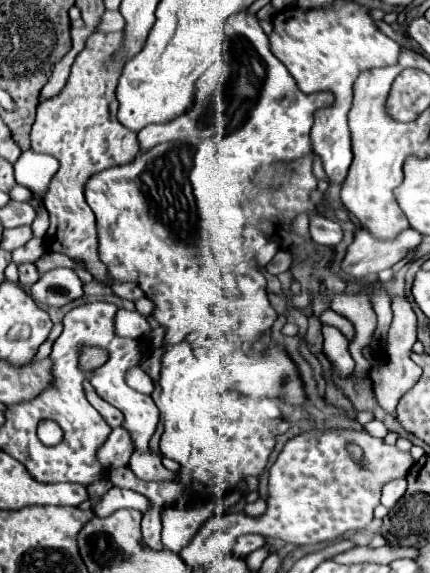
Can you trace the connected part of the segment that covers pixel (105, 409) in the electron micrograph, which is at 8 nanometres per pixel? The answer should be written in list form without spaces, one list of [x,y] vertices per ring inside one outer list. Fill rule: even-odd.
[[[84,381],[83,383],[84,390],[86,390],[86,396],[88,396],[88,400],[92,402],[92,406],[100,412],[100,416],[112,426],[112,428],[116,428],[116,426],[122,426],[122,422],[124,422],[124,416],[122,416],[122,412],[118,410],[118,408],[114,408],[114,406],[110,406],[108,402],[104,402],[100,396],[96,396],[96,392],[94,392],[94,388],[89,381]]]

